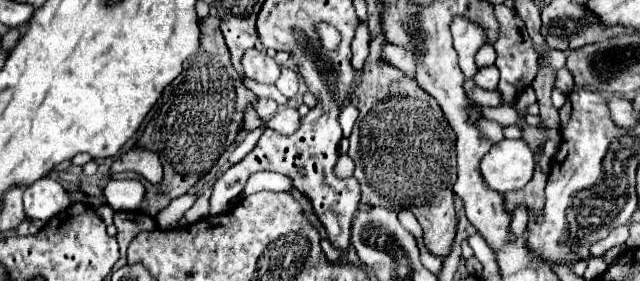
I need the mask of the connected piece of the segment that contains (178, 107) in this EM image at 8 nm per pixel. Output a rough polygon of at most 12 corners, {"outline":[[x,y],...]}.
{"outline":[[220,19],[162,91],[138,139],[164,179],[152,217],[212,169],[254,95],[230,63]]}

